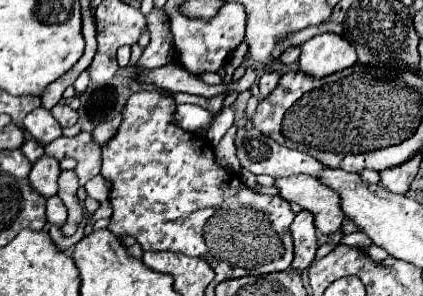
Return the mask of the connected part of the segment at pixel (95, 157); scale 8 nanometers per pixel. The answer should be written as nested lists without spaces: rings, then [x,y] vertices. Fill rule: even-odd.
[[[79,132],[73,138],[61,136],[45,146],[45,154],[53,156],[55,160],[73,156],[77,160],[75,172],[77,172],[79,185],[82,187],[85,186],[87,180],[97,176],[101,170],[101,148],[91,140],[89,132]]]

